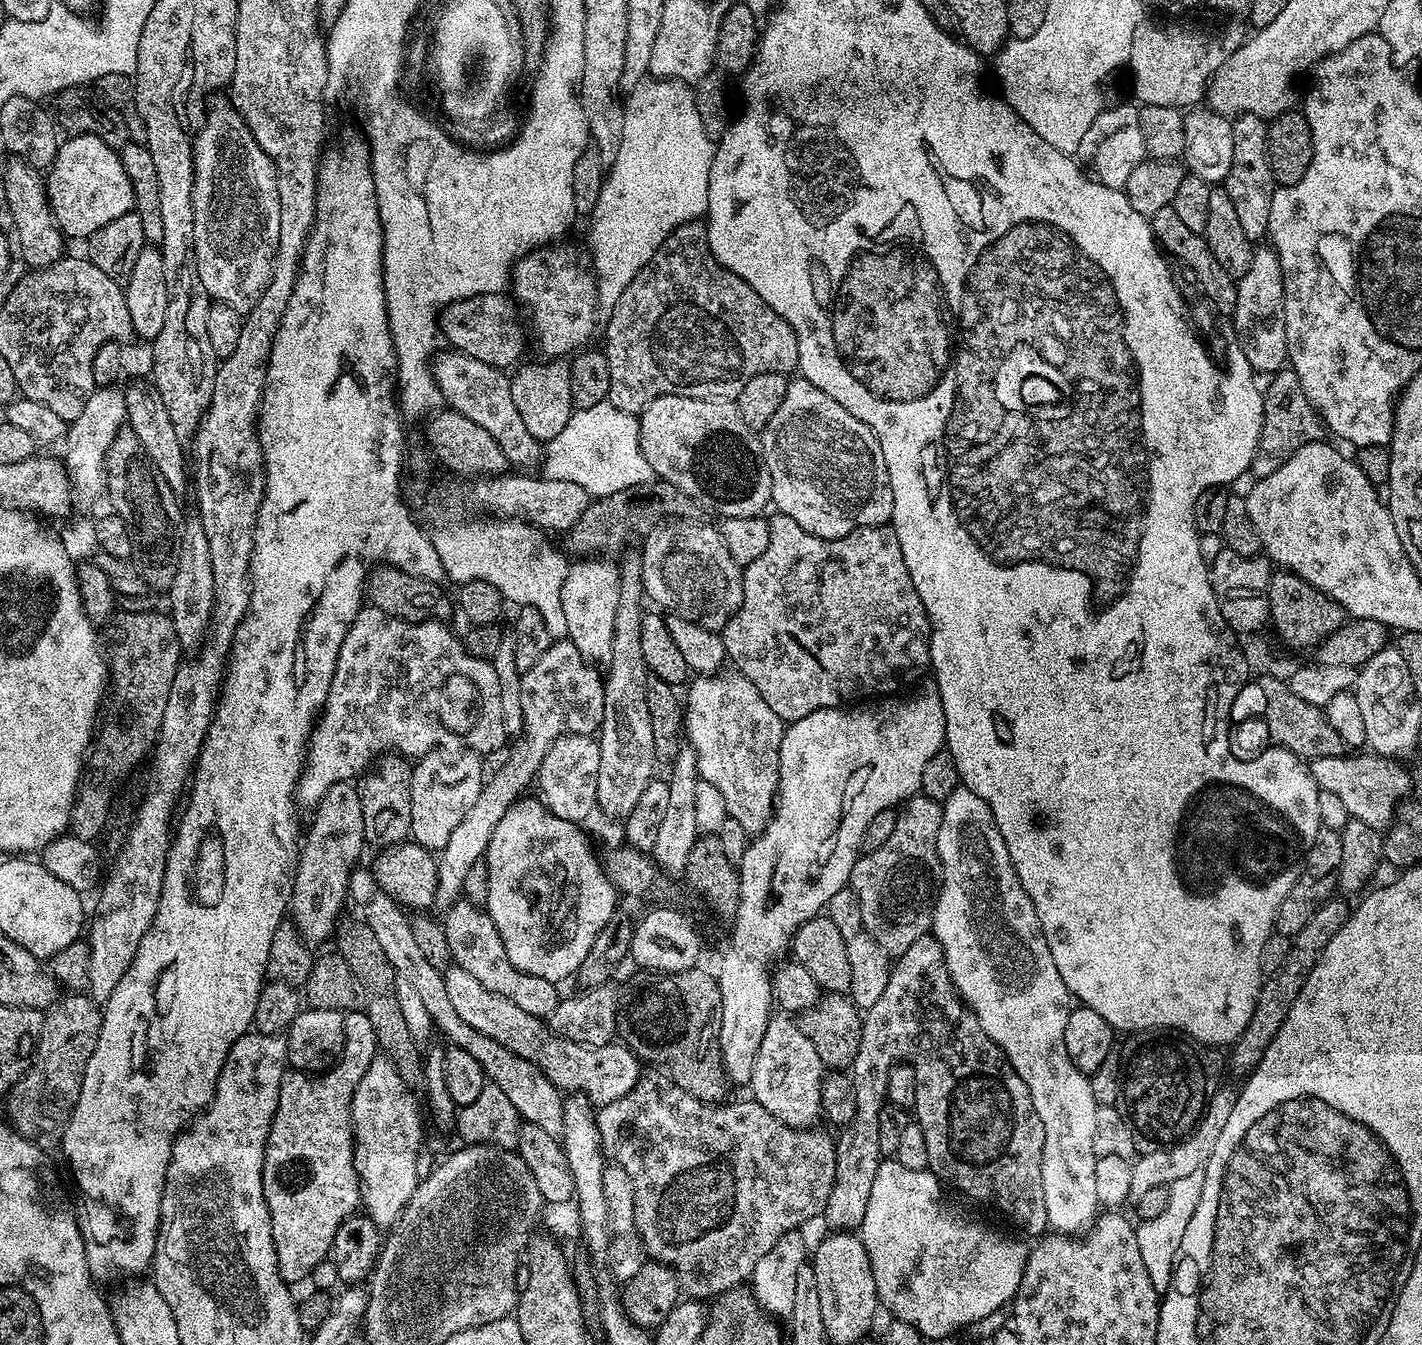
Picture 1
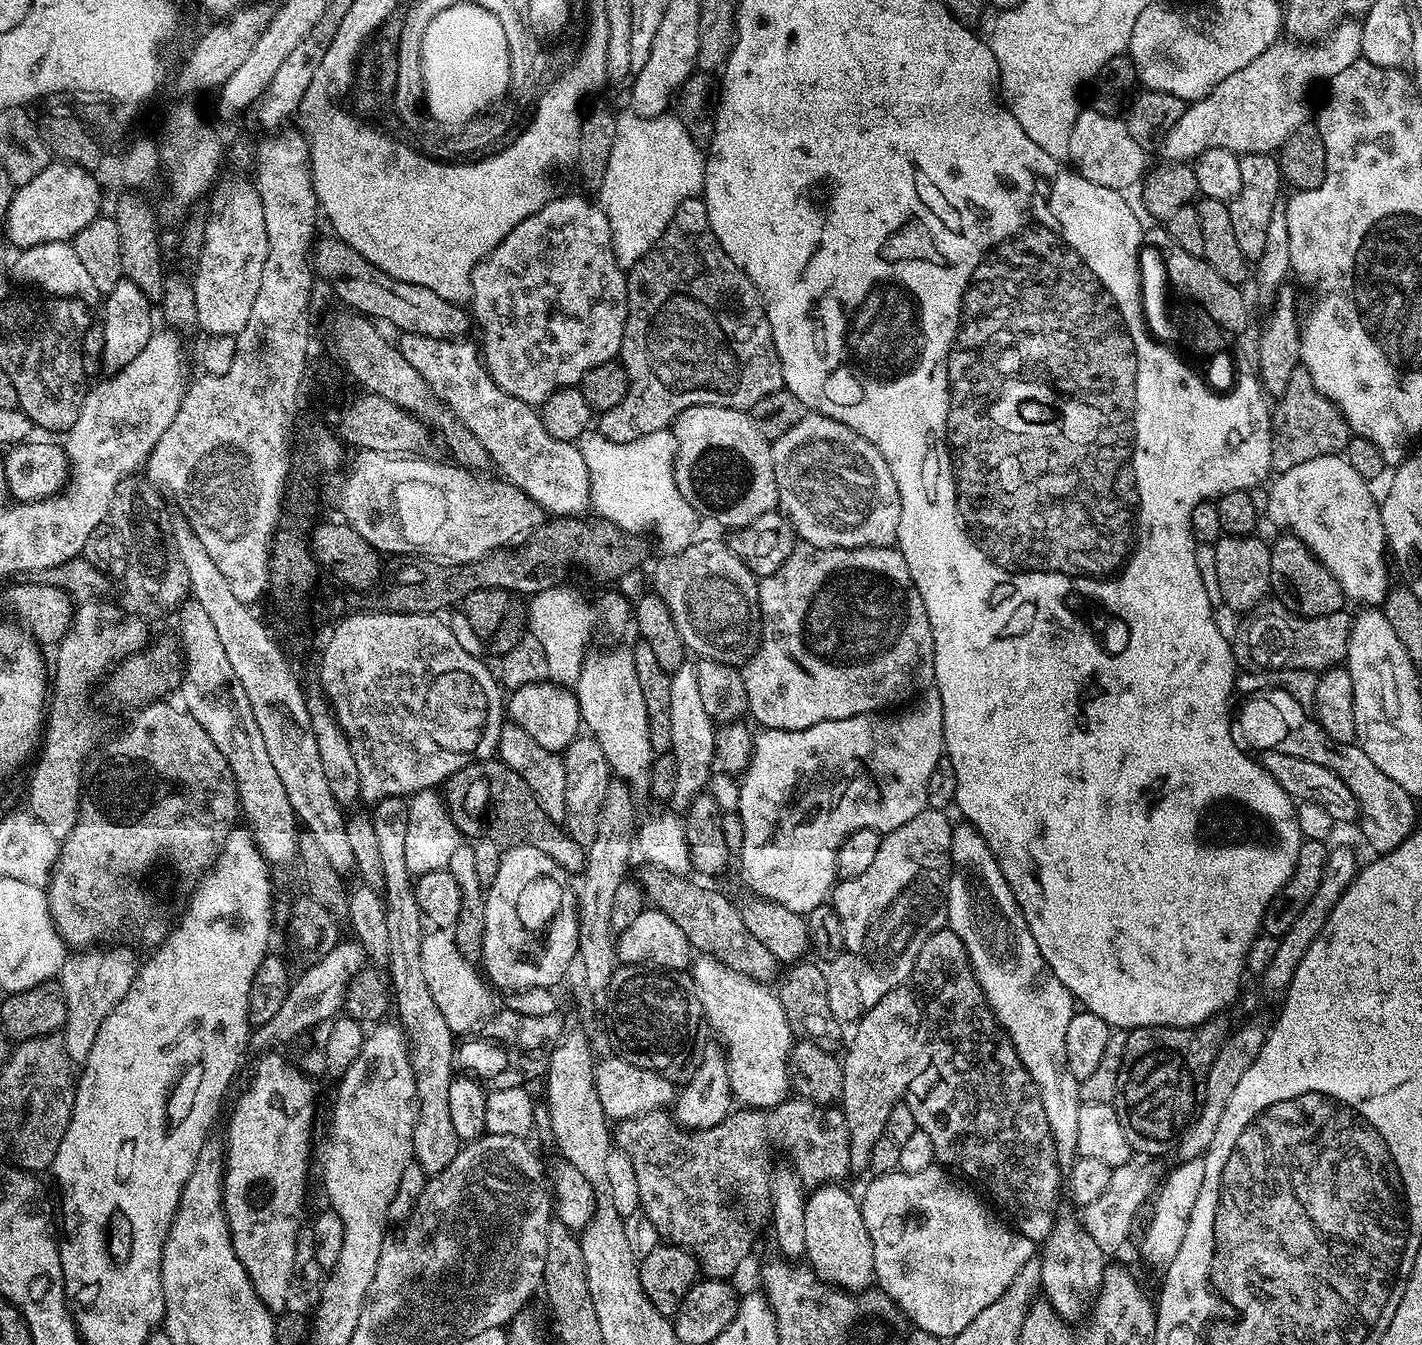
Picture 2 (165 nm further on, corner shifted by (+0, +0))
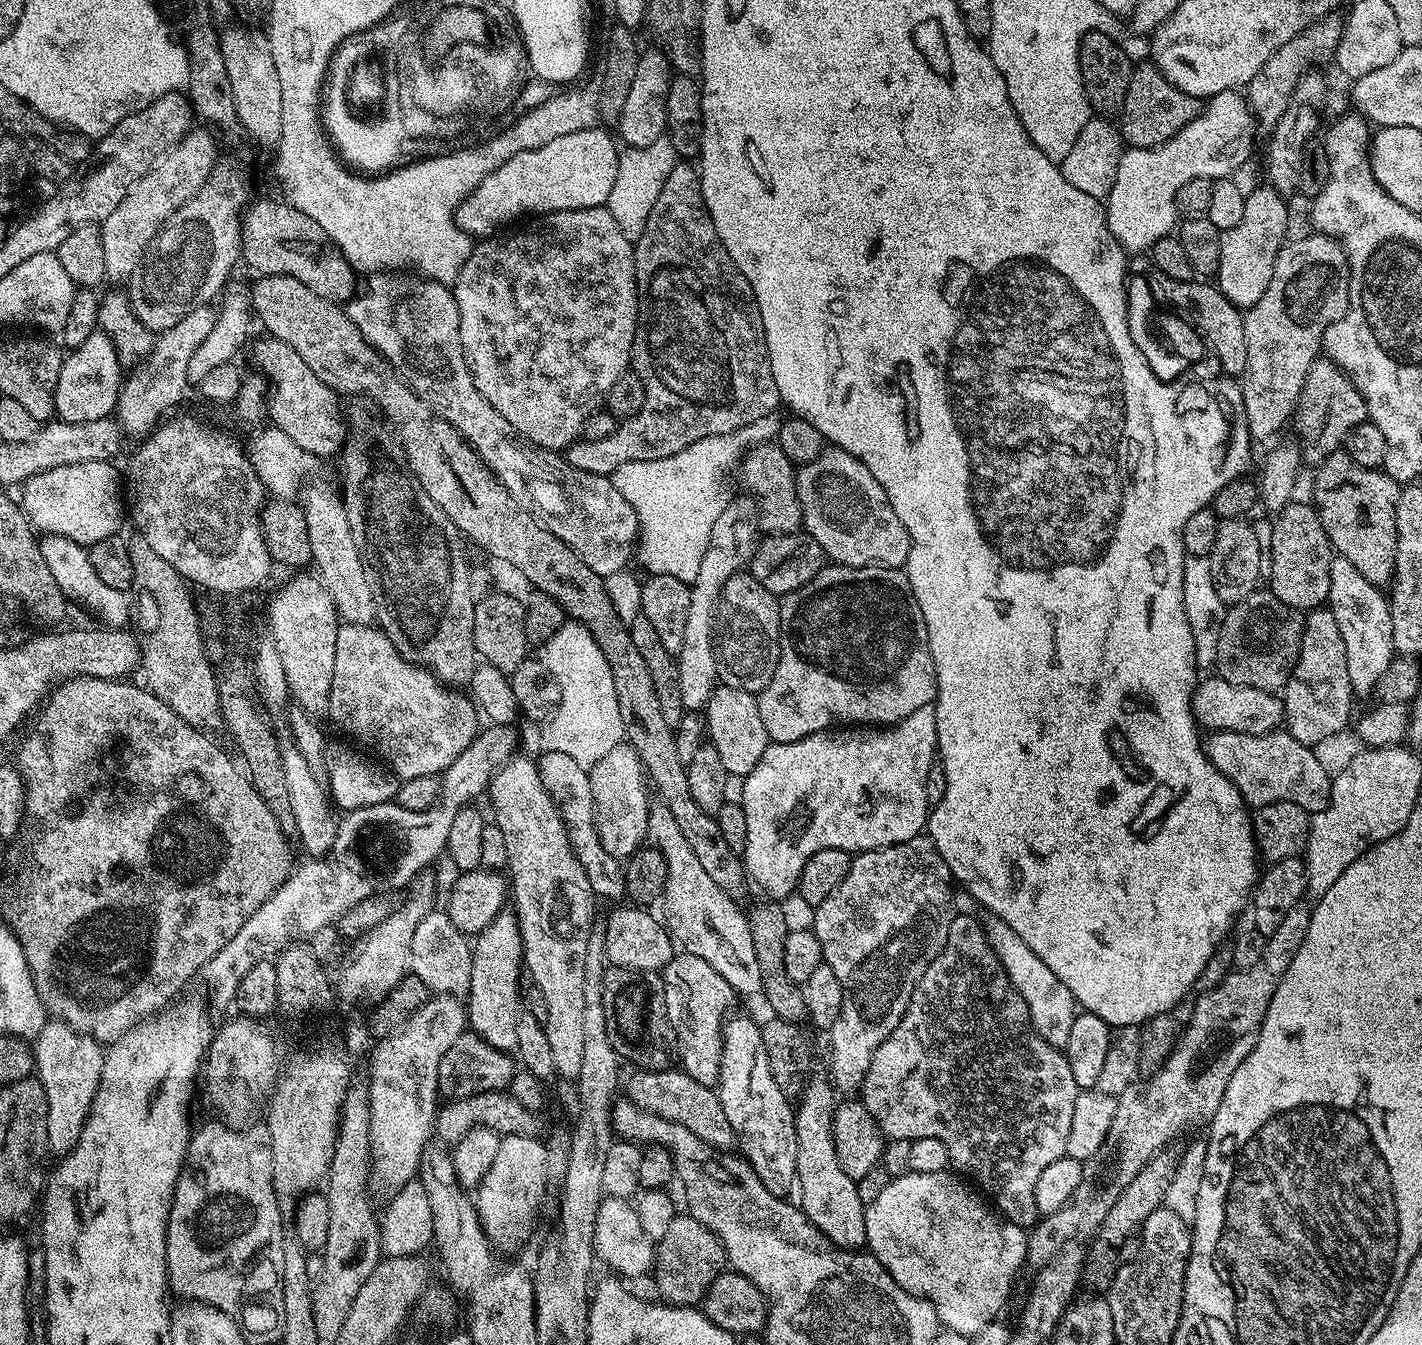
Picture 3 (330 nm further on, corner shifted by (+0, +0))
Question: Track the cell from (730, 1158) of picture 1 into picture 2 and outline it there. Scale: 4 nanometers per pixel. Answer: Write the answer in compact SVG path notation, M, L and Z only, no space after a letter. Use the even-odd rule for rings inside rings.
M789 1098L778 1107L771 1110L739 1110L733 1111L724 1119L724 1123L715 1124L712 1128L698 1128L695 1130L681 1130L674 1123L673 1117L667 1111L657 1110L655 1112L647 1112L641 1116L635 1116L629 1120L619 1121L614 1128L614 1144L619 1151L626 1154L626 1158L630 1158L630 1163L634 1166L634 1174L638 1177L638 1198L640 1199L640 1211L646 1218L650 1218L650 1222L654 1222L654 1230L658 1230L661 1241L673 1244L679 1248L684 1248L691 1252L698 1261L698 1268L701 1273L709 1280L728 1280L736 1272L736 1267L740 1264L740 1259L744 1256L744 1251L752 1244L752 1232L748 1229L748 1224L744 1220L740 1220L739 1212L732 1209L728 1205L728 1199L736 1196L736 1200L740 1203L741 1208L748 1216L756 1216L760 1211L767 1209L770 1204L770 1165L768 1166L768 1143L773 1140L776 1144L781 1144L788 1151L791 1167L797 1176L800 1177L800 1183L805 1186L823 1186L829 1182L844 1182L847 1176L850 1176L852 1168L850 1166L850 1137L847 1130L846 1118L843 1116L841 1109L836 1106L825 1106L815 1104L809 1100L799 1098Z

